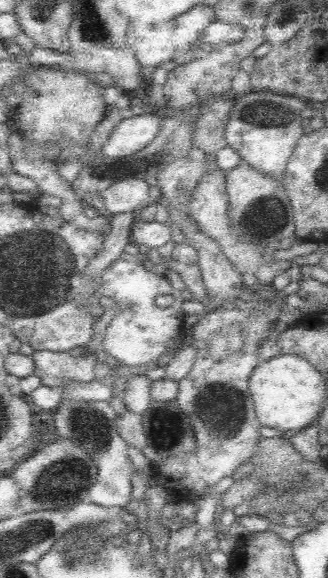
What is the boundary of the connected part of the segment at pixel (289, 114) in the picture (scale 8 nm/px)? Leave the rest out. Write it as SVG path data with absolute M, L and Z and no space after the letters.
M272 91L249 92L235 96L232 108L234 115L230 115L226 124L226 145L239 153L243 163L282 183L290 155L298 139L306 132L302 127L302 111L305 108L306 102L302 102L296 96L277 94Z

